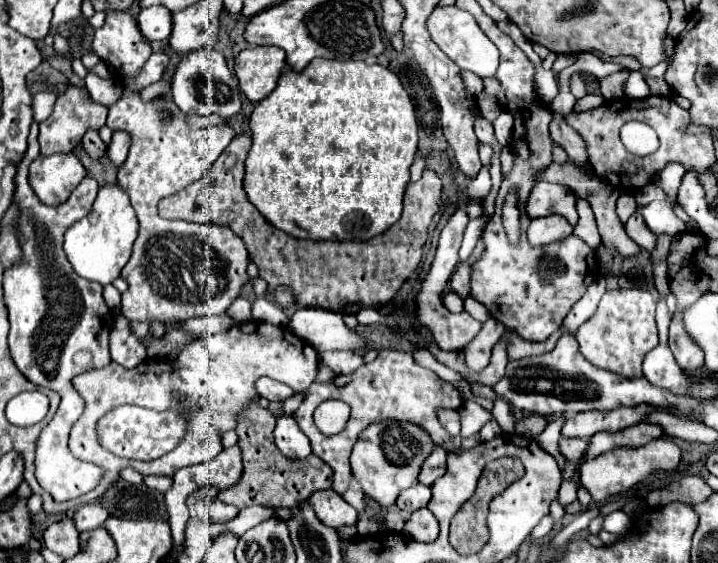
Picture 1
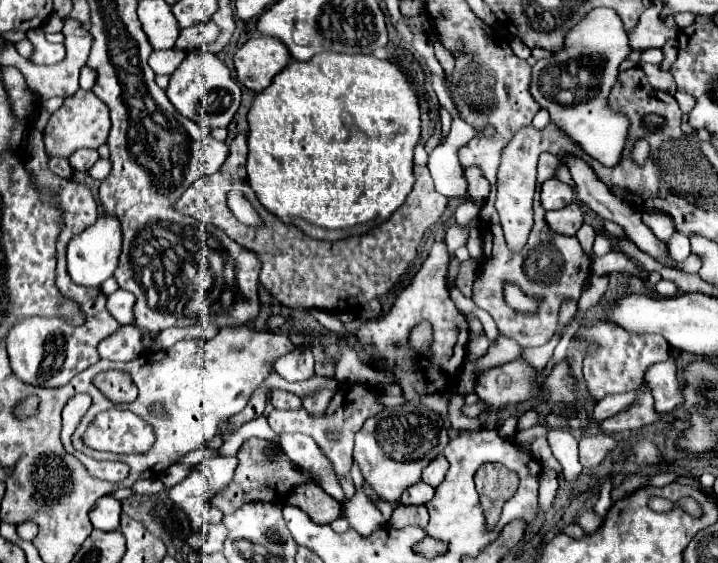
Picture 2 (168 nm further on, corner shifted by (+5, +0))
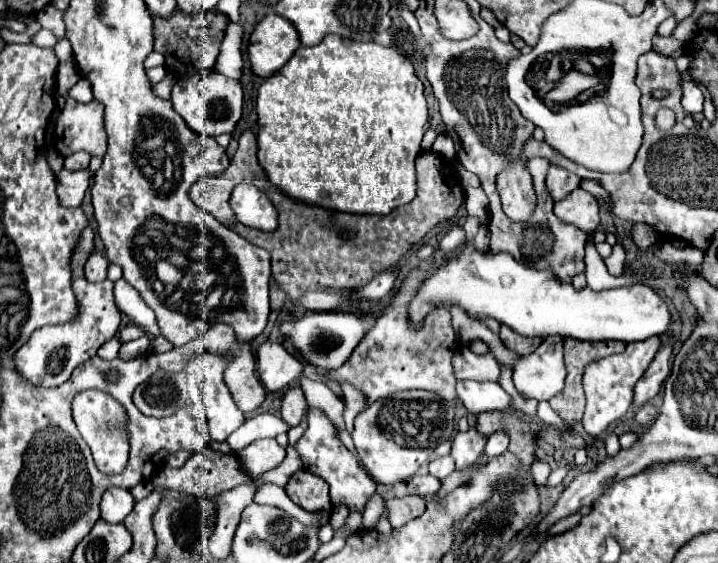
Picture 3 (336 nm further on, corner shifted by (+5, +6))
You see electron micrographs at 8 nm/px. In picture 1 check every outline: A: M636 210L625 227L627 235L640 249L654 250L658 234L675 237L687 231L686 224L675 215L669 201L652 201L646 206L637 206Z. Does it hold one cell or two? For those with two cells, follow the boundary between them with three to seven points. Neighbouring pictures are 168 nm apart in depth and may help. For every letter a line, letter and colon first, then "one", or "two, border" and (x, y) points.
A: two, border (636, 212), (644, 223), (656, 235)

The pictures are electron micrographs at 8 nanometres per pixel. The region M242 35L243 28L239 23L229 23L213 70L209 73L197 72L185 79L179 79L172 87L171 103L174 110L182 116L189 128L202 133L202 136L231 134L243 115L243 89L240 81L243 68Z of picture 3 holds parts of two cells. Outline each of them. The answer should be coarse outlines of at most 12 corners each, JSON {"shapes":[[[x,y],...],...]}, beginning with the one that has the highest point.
{"shapes":[[[229,23],[213,69],[240,80],[243,28]],[[210,70],[179,79],[171,103],[202,136],[231,134],[241,81]]]}

